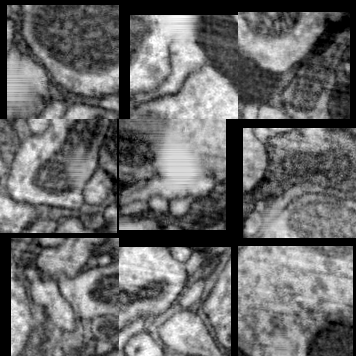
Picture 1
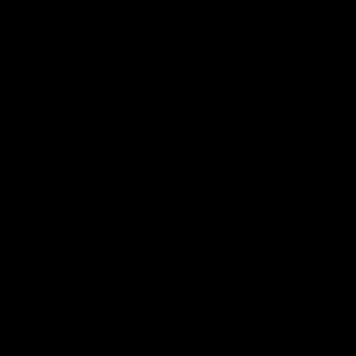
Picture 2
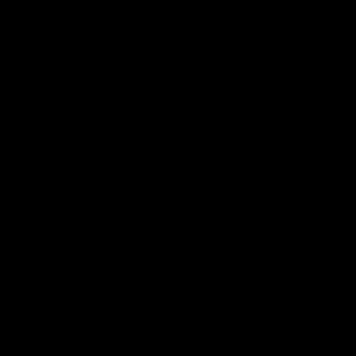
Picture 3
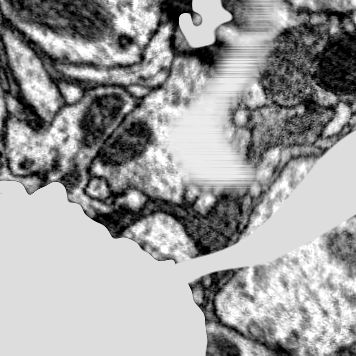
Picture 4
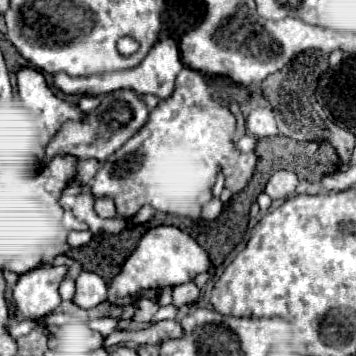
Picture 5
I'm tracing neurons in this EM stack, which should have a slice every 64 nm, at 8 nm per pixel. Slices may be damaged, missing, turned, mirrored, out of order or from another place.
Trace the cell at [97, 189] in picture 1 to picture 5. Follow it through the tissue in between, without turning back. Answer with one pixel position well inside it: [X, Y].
[104, 207]

